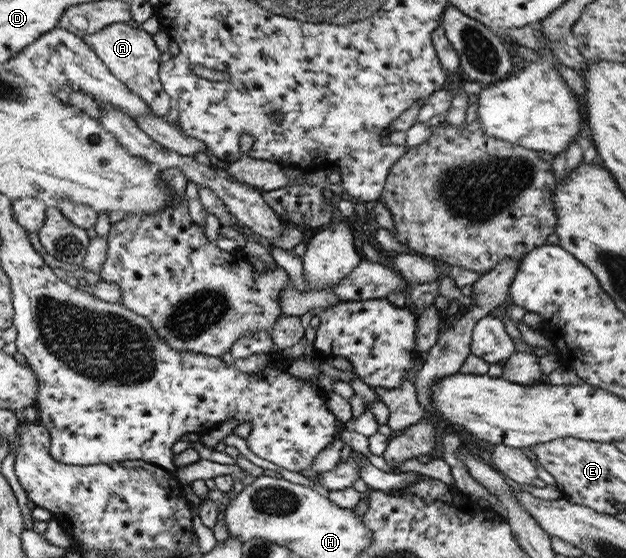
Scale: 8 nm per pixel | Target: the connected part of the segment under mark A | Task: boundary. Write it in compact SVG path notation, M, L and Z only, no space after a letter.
M111 23L91 35L82 35L86 46L105 64L109 73L116 77L127 89L140 97L147 105L149 113L164 118L171 117L173 105L170 97L164 92L158 78L160 66L159 55L152 35L141 27L134 28L126 23Z

